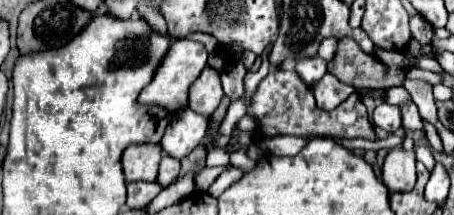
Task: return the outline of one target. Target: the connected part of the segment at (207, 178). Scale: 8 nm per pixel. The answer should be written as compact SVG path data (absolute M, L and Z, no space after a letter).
M228 164L226 166L221 167L205 167L196 177L195 186L198 190L207 192L210 185L215 181L215 179L224 171L228 170L231 165Z

